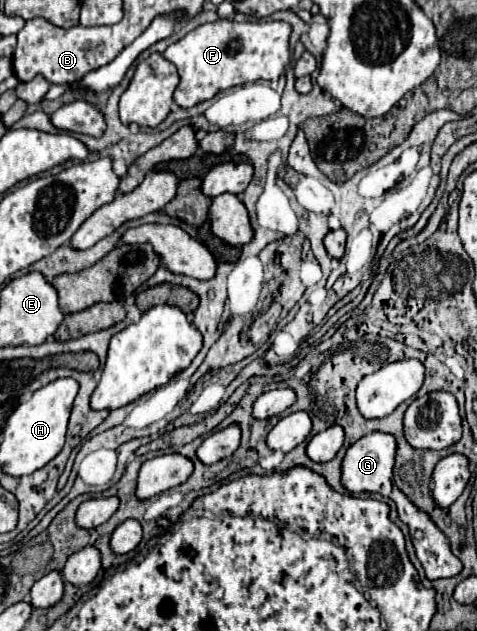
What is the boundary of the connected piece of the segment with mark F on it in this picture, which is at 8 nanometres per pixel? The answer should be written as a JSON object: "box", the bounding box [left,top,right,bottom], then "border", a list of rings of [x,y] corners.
{"box":[163,20,291,108],"border":[[[217,20],[199,26],[163,52],[163,56],[177,66],[181,76],[173,100],[181,108],[191,108],[203,100],[211,100],[221,90],[245,82],[277,80],[291,60],[289,36],[291,26],[287,22]]]}

